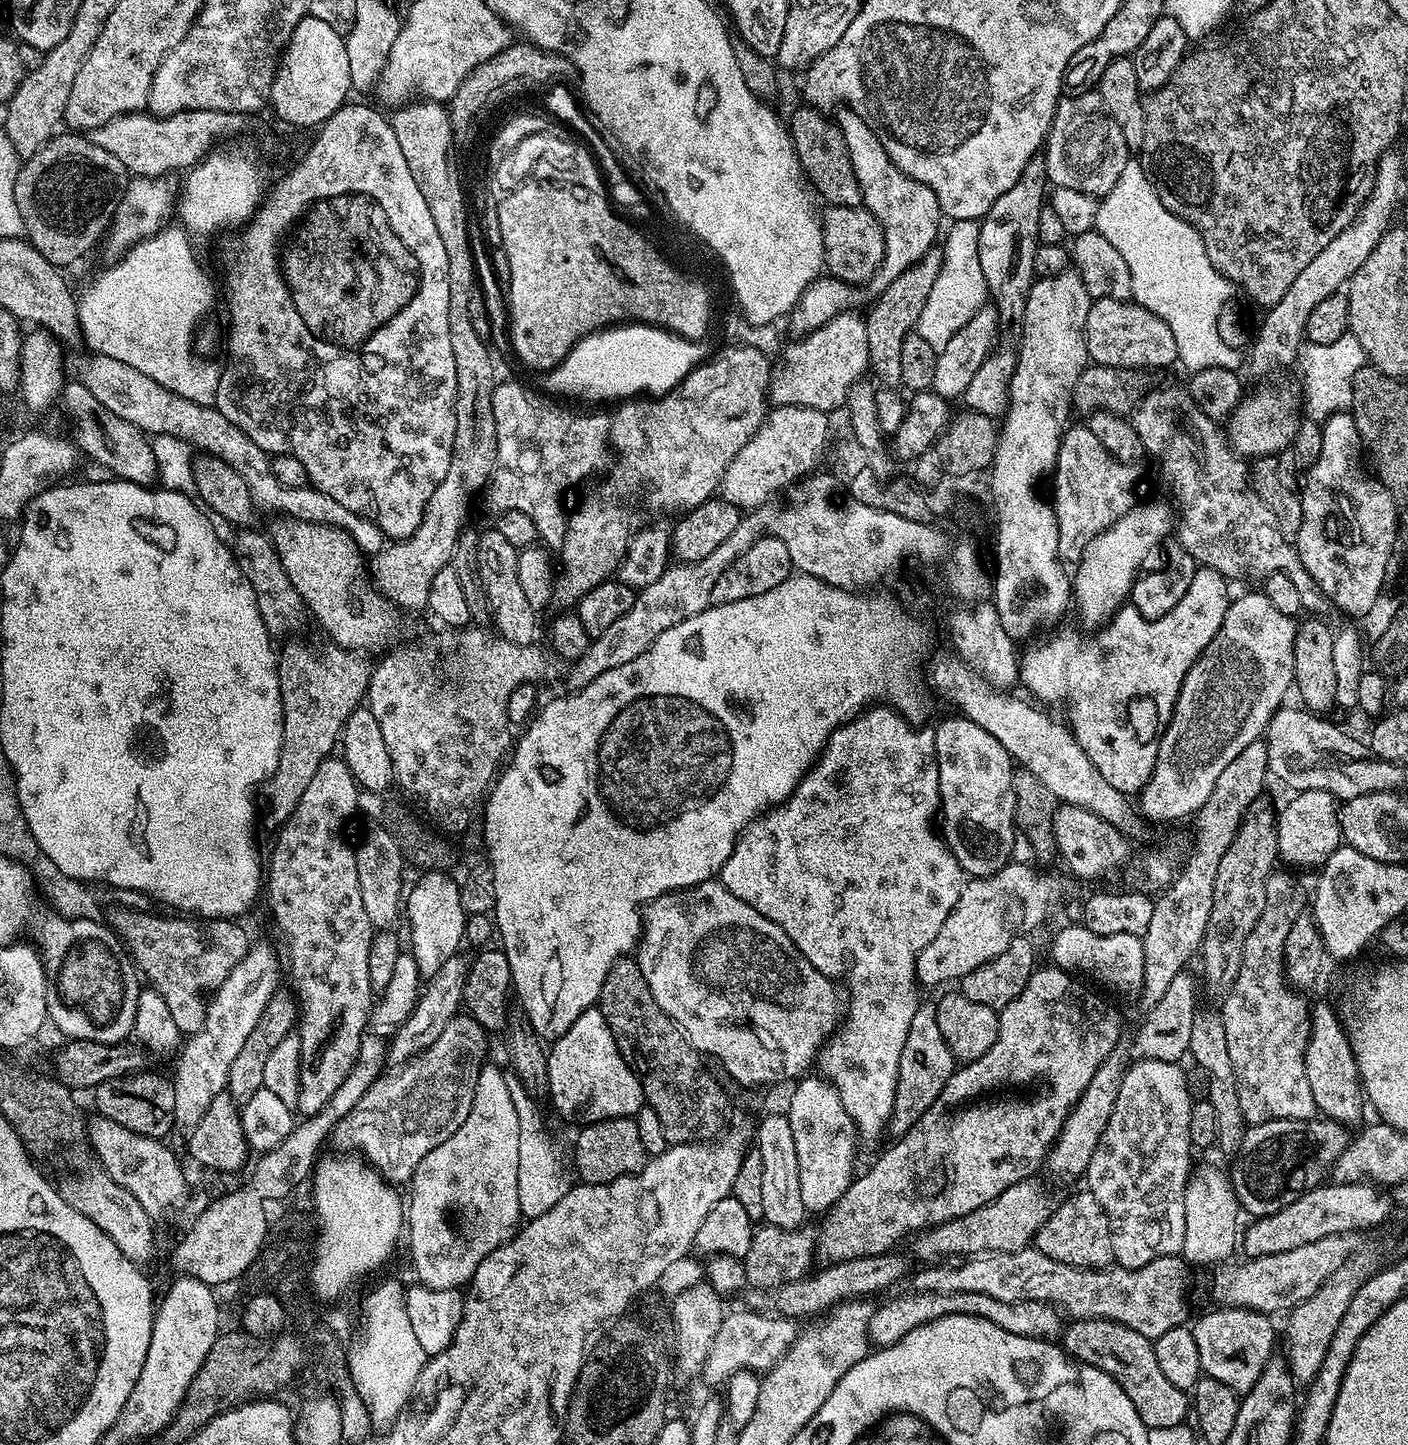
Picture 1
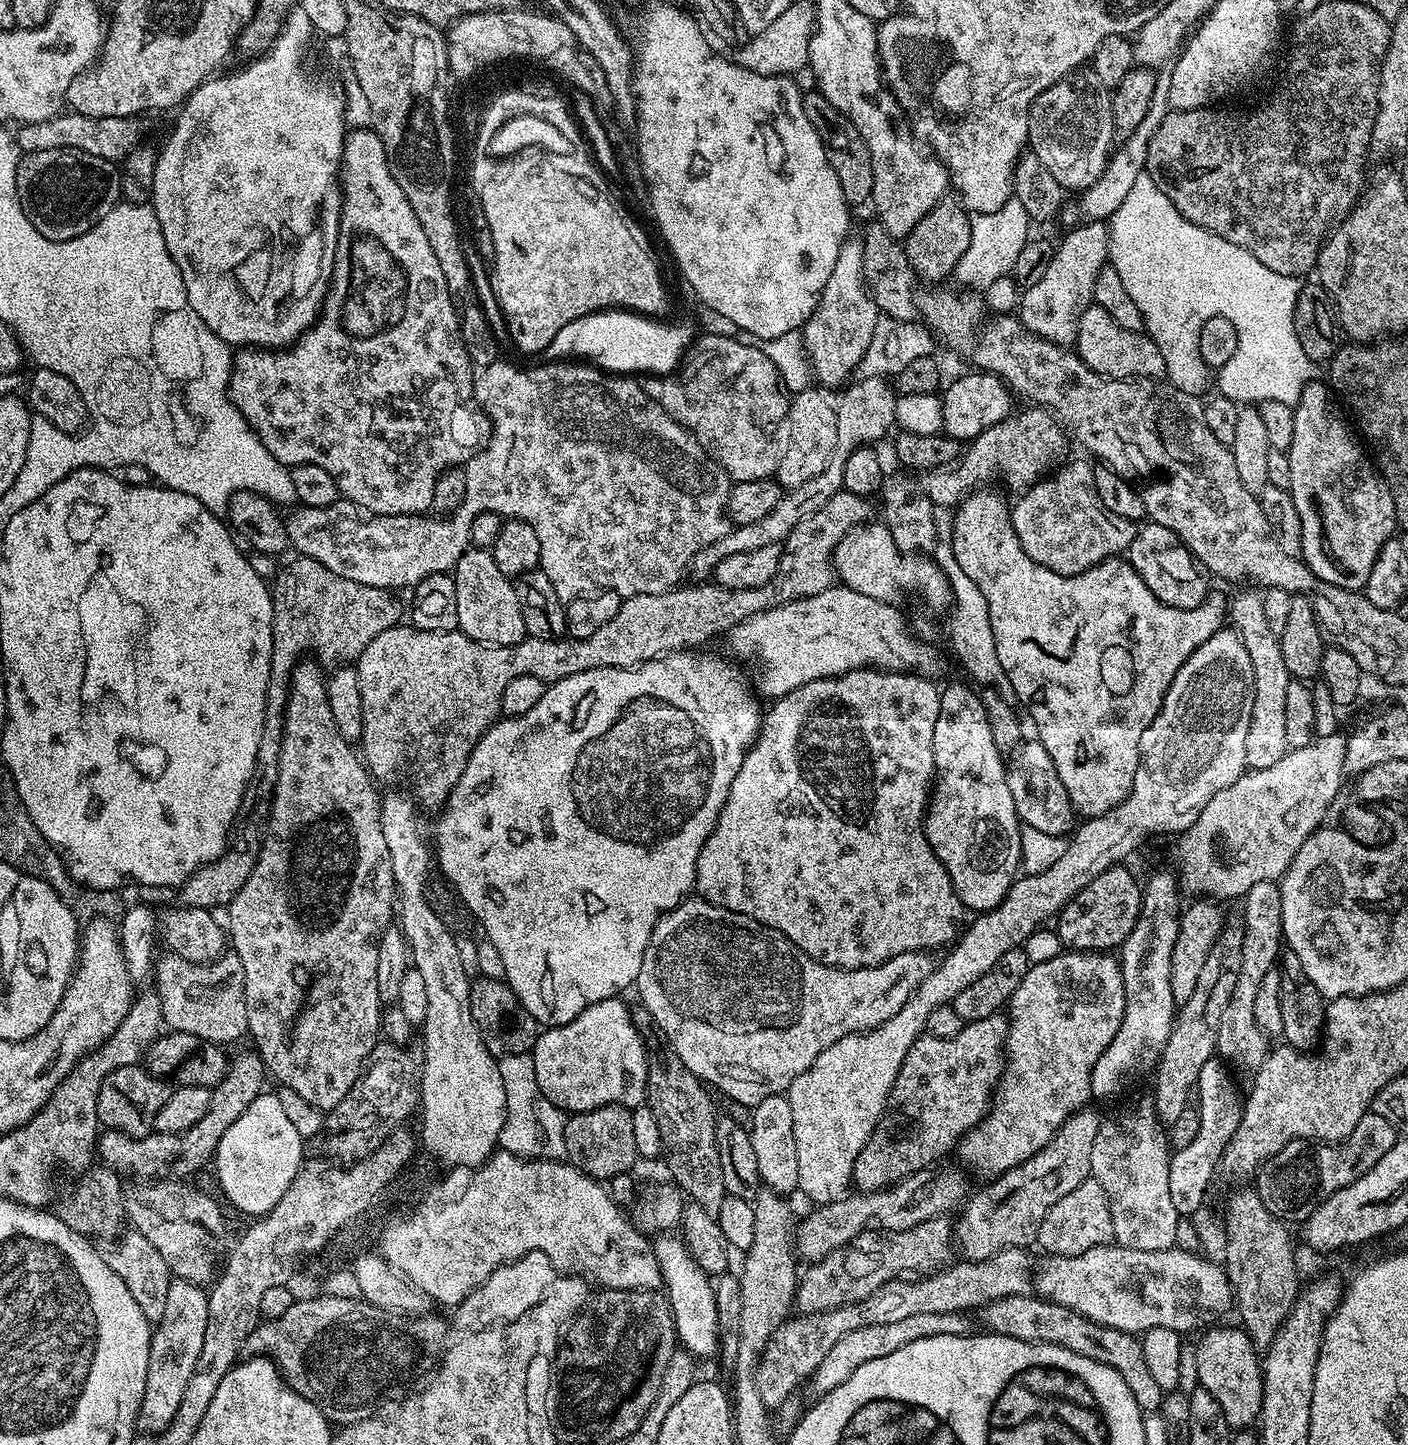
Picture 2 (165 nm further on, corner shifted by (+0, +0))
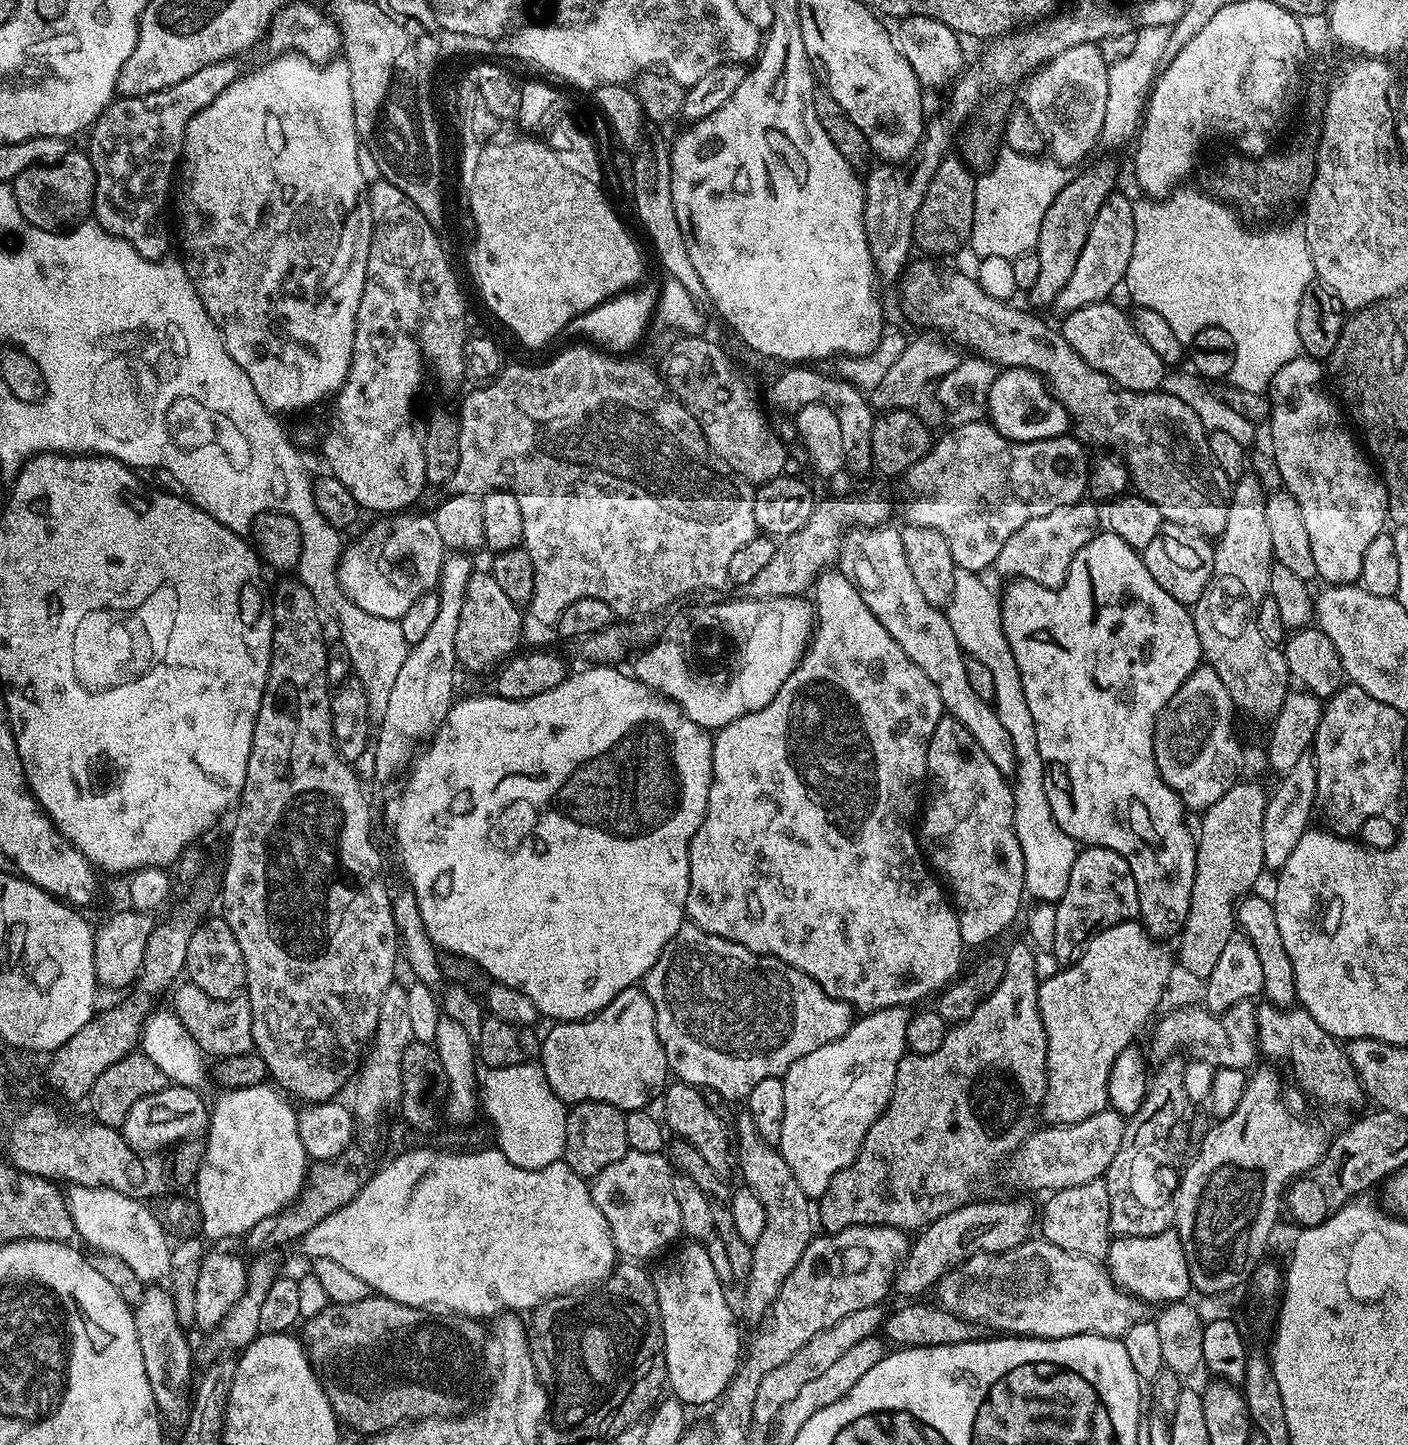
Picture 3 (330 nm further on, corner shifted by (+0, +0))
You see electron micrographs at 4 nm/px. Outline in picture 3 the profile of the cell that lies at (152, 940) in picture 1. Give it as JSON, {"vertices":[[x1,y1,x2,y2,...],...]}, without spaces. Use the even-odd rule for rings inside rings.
{"vertices":[[189,982,177,983,171,996,171,1011,175,1012,176,1017,182,1022,182,1026,186,1026,186,1030,190,1030,190,1034,194,1038,194,1042,198,1042,201,1052,209,1057,223,1058,253,1051,253,1001,251,999,243,1000,243,995,237,994,231,999,219,1000,210,997,209,994,204,994,198,986]]}

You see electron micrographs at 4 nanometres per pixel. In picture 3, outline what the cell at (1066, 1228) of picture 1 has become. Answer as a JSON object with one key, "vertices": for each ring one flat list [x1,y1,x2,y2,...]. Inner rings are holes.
{"vertices":[[1103,1179,1082,1182,1082,1186,1057,1188,1048,1198,1044,1204,1044,1213,1041,1216,1039,1213,1038,1216,1039,1235,1062,1250,1103,1261,1107,1257,1108,1246,1114,1236,1110,1226,1110,1194]]}

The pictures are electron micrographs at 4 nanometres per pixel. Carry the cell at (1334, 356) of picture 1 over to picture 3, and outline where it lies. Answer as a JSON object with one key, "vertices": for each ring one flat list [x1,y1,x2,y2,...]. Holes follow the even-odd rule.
{"vertices":[[1181,186,1173,190,1169,196,1163,198,1140,198,1132,205,1134,210,1134,250,1130,254,1130,266,1126,270,1122,284,1132,295,1132,304,1155,310,1157,314,1162,314,1162,318,1166,318,1166,323,1170,325,1170,330,1174,330,1174,335,1178,338,1178,342,1184,345,1191,345,1194,334,1198,334,1198,330,1206,330,1210,326,1218,326,1222,330,1229,332,1234,339,1235,356,1234,363,1228,371,1226,380,1233,386,1228,387,1225,392,1221,393,1221,399,1230,406,1234,414,1239,414,1242,418,1258,424,1260,420,1264,421,1271,415,1271,404,1267,397,1263,394,1272,383,1274,374,1286,366,1294,357,1301,353,1300,339,1298,338,1298,306,1302,302,1302,294,1306,294,1306,290,1316,280,1316,271,1314,270,1314,262,1310,258,1310,246,1306,242,1306,234,1304,233,1303,223,1296,224,1276,224,1273,228,1264,228,1261,232,1251,232,1238,215,1237,209,1227,205,1222,200,1216,199,1215,196,1207,191,1195,192,1189,186]]}

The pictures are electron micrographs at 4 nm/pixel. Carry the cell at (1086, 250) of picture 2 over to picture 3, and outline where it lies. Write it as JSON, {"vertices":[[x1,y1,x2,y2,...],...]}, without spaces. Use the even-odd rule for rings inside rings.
{"vertices":[[1120,190,1113,191,1111,196,1106,198,1102,210,1098,210,1098,218,1094,218,1094,226,1086,238,1086,246,1082,254,1078,254,1078,263,1071,274,1070,281,1056,295,1055,309,1060,310,1062,314,1073,312,1080,309,1082,305,1090,305,1105,301,1107,296,1114,288,1120,288,1126,270,1130,266,1130,254,1134,250,1134,210,1132,209,1133,201,1127,200,1120,193]]}

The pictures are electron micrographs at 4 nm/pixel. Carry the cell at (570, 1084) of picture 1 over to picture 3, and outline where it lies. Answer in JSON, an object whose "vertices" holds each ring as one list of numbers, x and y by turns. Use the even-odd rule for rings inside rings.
{"vertices":[[633,986,622,990,606,1007,589,1016,587,1020,569,1020,551,1025,548,1033,543,1033,538,1053,538,1063,544,1069,550,1090,565,1105,590,1102,606,1102,621,1112,638,1112,649,1107,652,1099,663,1093,670,1080,666,1050,658,1038,654,1006,643,987]]}

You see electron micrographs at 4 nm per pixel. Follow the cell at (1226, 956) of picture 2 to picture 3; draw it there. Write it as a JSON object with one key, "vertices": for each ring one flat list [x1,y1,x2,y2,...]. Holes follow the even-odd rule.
{"vertices":[[1180,1058,1163,1061,1155,1069,1151,1077,1148,1092,1140,1108,1125,1123,1122,1142,1118,1146,1118,1154,1114,1154,1114,1162,1110,1162,1102,1179,1110,1194,1110,1226,1116,1236,1153,1236,1169,1231,1176,1218,1176,1187,1180,1184,1181,1173,1176,1172,1173,1153,1170,1151,1168,1139,1170,1130,1185,1119,1184,1111,1188,1108,1188,1080,1184,1077,1184,1064]]}

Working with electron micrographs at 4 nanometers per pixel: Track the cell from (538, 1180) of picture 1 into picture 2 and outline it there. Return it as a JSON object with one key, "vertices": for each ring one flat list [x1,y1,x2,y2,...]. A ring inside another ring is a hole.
{"vertices":[[526,1052,501,1056,498,1060,498,1074,502,1074,502,1090,506,1090,506,1114,500,1131,499,1147,515,1156,534,1160,565,1159,564,1141,565,1113,538,1086,534,1075,534,1058]]}

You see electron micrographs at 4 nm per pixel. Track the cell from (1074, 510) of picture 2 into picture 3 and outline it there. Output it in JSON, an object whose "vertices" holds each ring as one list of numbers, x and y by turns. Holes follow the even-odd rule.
{"vertices":[[1083,500,1026,522,1021,530,1006,538,1006,546,1002,546,998,554,994,572,1003,578,1038,582,1047,588,1062,587,1070,570,1070,562,1074,562,1074,554,1078,554,1078,550,1082,550,1082,546,1086,546,1086,542,1090,542,1099,529,1100,512,1098,514,1095,507,1095,503]]}

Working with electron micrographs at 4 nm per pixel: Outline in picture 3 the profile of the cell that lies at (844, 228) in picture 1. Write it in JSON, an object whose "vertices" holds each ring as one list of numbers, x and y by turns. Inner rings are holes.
{"vertices":[[913,259,898,280,900,304,914,323,921,324,924,327,921,329,951,338,961,349,969,348,969,353,983,356,997,366,1028,368,1031,372,1037,372,1067,410,1076,439,1088,446,1097,444,1100,450,1111,450,1123,460,1131,487,1153,503,1168,524,1178,524,1185,530,1195,530,1208,538,1219,537,1226,526,1233,481,1228,480,1226,474,1222,474,1218,462,1214,462,1214,454,1210,454,1208,445,1208,432,1202,426,1198,414,1194,414,1186,402,1178,402,1178,398,1163,390,1135,392,1118,386,1106,374,1087,364,1074,350,1074,346,1066,342,1063,331,1056,329,1055,332,1046,321,1031,316,1036,315,1031,311,1028,313,1020,308,1011,308,1013,305,1009,301,990,297,983,292,975,275,951,272,948,268,931,264,928,261,931,259,920,259,924,260]]}

